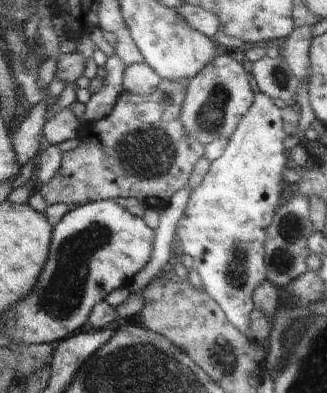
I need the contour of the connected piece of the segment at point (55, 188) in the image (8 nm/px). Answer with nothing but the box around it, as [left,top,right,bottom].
[37,79,204,209]

